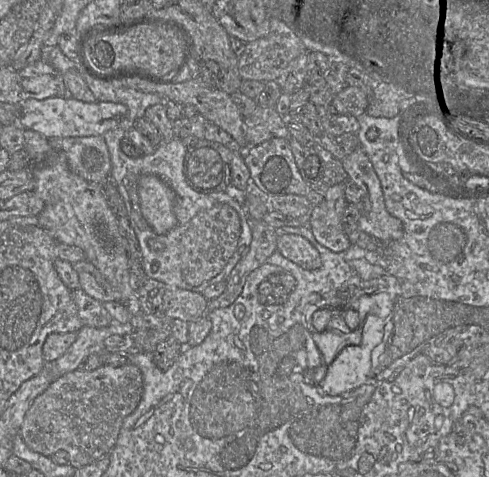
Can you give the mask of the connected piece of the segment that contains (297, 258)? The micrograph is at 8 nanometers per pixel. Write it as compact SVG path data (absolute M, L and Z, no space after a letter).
M279 233L277 250L290 261L306 270L316 270L322 266L318 250L302 235Z

